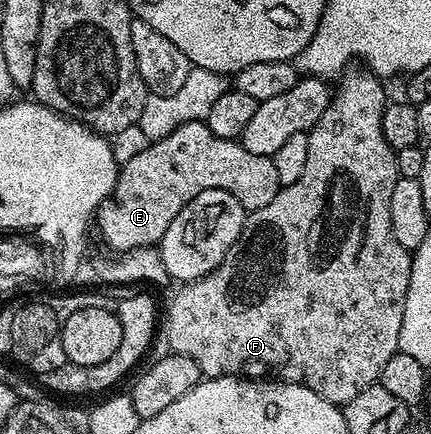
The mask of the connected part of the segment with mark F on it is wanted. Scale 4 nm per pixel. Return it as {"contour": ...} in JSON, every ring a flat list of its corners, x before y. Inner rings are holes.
{"contour":[[349,71,335,85,332,100,326,106,322,118,307,133,310,151,306,157,306,167,298,182,281,187,279,194,267,206,256,212,248,212,242,234,230,246,226,258,210,274,200,280,187,281,176,292,176,297,168,304,168,321,163,321,162,334,168,339,173,353,190,358,205,377,238,376,241,378,271,378,283,380,285,384,304,384,314,394,326,398,326,402,337,406,348,404,352,398,362,394,370,385,380,379,382,366,398,350,398,330,402,330,402,314,406,306,406,290,410,286,412,257,409,249,398,246,394,230,390,230,390,194,398,179,396,171,397,152,388,145,382,134,382,116,384,114,384,88,381,77,367,71]]}

